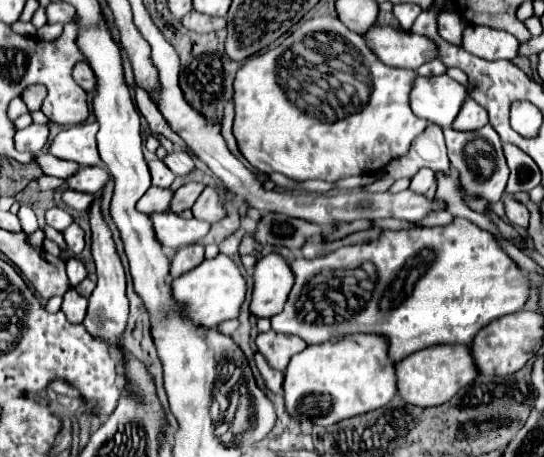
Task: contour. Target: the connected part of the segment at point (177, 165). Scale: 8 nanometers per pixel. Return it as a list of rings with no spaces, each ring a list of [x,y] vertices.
[[[175,150],[175,152],[167,154],[165,164],[167,164],[169,170],[171,170],[173,174],[177,174],[177,176],[185,176],[185,174],[189,174],[189,172],[195,168],[193,158],[191,158],[187,152],[183,152],[183,150]]]

